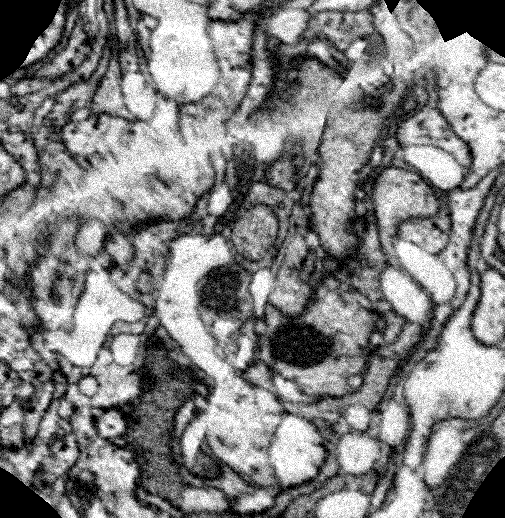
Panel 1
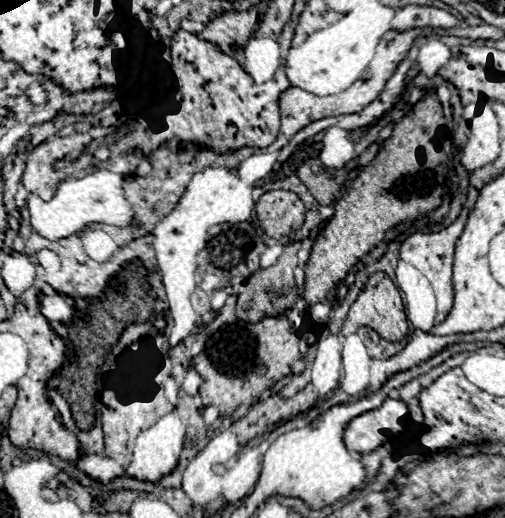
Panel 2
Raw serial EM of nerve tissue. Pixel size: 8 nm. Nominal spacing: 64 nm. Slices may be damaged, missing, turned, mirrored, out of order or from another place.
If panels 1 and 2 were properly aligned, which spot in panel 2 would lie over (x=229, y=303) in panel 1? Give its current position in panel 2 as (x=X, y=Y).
(x=228, y=263)

